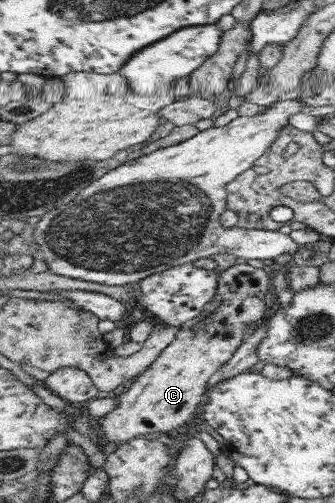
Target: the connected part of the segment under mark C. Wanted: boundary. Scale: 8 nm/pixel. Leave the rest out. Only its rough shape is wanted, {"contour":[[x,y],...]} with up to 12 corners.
{"contour":[[268,269],[220,273],[201,315],[97,419],[105,443],[187,425],[245,331]]}

